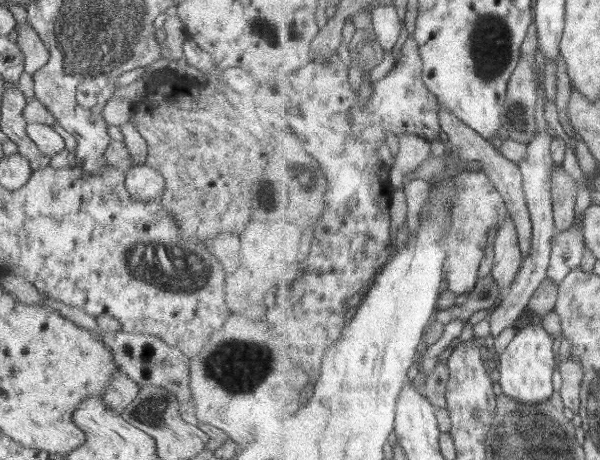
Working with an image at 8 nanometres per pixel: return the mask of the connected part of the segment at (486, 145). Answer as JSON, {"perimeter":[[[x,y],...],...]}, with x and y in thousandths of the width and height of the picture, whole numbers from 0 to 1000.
{"perimeter":[[[740,237],[737,243],[737,259],[742,285],[750,298],[748,315],[755,322],[755,333],[768,346],[780,346],[798,350],[803,354],[805,367],[808,367],[827,396],[827,402],[838,417],[840,428],[845,433],[848,452],[852,454],[855,476],[860,480],[862,493],[865,496],[868,537],[875,548],[877,565],[878,559],[888,548],[888,526],[892,520],[892,496],[888,467],[880,441],[878,415],[875,409],[875,380],[867,365],[867,357],[860,350],[853,350],[848,341],[843,341],[833,324],[828,307],[817,304],[808,293],[803,293],[790,276],[783,276],[780,267],[773,267],[770,257],[763,254],[763,248],[750,237]]]}

